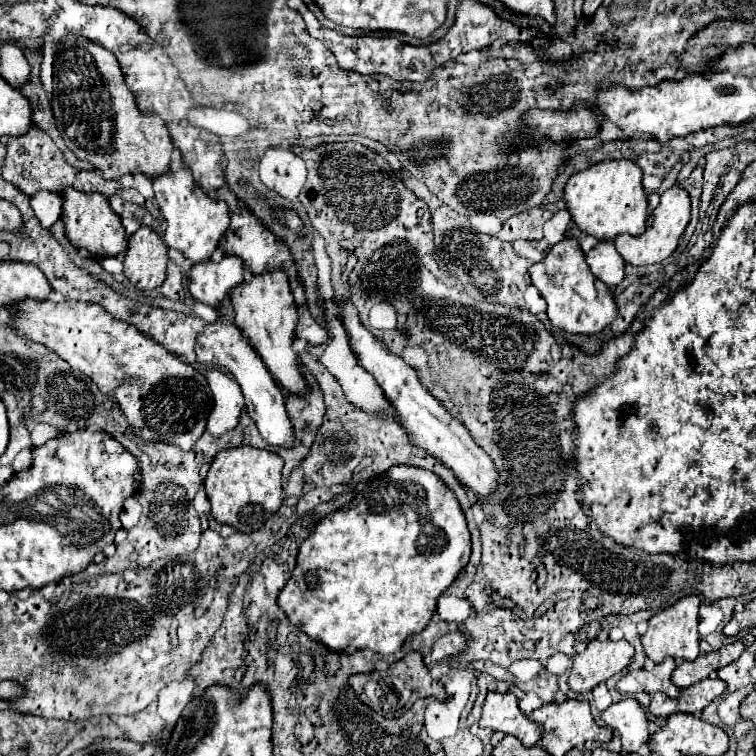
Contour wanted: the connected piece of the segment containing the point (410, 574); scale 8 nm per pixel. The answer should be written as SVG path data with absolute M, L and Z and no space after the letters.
M393 466L389 468L385 474L379 474L371 480L367 480L361 490L357 492L357 496L349 502L347 508L341 508L329 516L325 516L315 532L299 546L299 554L297 554L297 566L291 574L291 578L287 580L285 588L279 594L279 606L283 608L283 612L287 614L287 618L291 620L291 624L299 626L309 638L323 642L327 648L331 648L333 652L345 652L351 654L353 650L363 650L369 648L377 654L395 654L401 650L403 642L407 636L419 634L431 620L435 608L437 608L437 598L455 582L457 574L467 566L469 562L469 554L471 554L471 534L467 530L467 522L465 522L465 514L461 510L461 504L455 496L453 490L449 490L445 486L443 480L439 480L437 474L433 474L431 470L425 468L417 468L417 466Z

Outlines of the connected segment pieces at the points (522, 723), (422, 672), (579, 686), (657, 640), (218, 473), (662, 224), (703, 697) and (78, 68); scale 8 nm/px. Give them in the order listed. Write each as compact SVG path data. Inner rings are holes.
M513 692L487 694L479 726L501 730L503 734L517 736L525 746L535 746L541 740L541 726L529 720L519 710L519 700Z
M409 652L409 654L405 654L399 662L391 664L389 670L373 670L371 674L353 674L353 676L349 678L349 684L351 684L351 688L357 692L357 696L359 696L359 700L361 700L363 704L367 704L371 710L379 712L379 714L385 716L385 718L399 718L399 716L405 714L405 712L413 706L413 702L419 700L419 698L427 698L427 696L435 696L435 698L439 698L439 700L445 700L445 698L447 698L443 684L441 684L441 682L435 682L435 680L431 678L431 674L429 674L429 670L427 670L427 666L425 666L425 662L423 662L423 656L421 656L419 652ZM371 680L377 684L377 690L375 690L375 694L373 694L373 700L369 700L367 694L365 694L365 686L367 686L367 682L371 682Z
M591 640L587 650L573 658L569 688L585 694L631 664L633 646L625 640Z
M685 596L667 610L655 614L649 620L647 632L641 636L643 648L647 658L651 658L655 664L661 664L667 656L677 660L695 660L699 656L699 634L697 634L697 608L699 598L697 596Z
M241 446L241 448L233 448L233 450L223 450L219 452L211 466L209 472L205 476L205 492L207 498L211 502L211 516L219 522L219 524L227 524L233 526L239 532L255 532L259 530L265 520L269 520L281 506L283 502L283 458L275 452L269 450L259 450L253 446Z
M677 186L665 190L661 194L661 202L659 206L653 210L653 214L649 216L647 228L643 234L639 236L629 236L629 234L619 234L615 238L615 248L619 248L619 254L623 256L625 262L633 264L633 266L647 266L647 264L657 264L661 260L665 260L667 256L671 256L679 244L681 234L685 232L685 226L689 224L689 216L691 216L691 200L689 194Z
M719 678L703 680L693 684L691 688L683 690L679 700L677 700L677 712L689 712L689 714L699 714L703 708L707 708L717 696L723 696L727 690L727 684Z
M65 36L55 52L53 66L53 114L57 130L65 146L79 158L93 164L105 180L115 180L121 174L145 174L147 178L157 178L171 168L173 142L161 118L147 118L139 112L133 94L127 90L121 68L113 52L101 46L75 46L75 40L85 40L79 36Z

